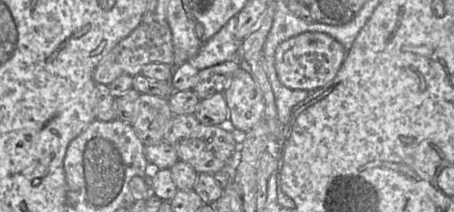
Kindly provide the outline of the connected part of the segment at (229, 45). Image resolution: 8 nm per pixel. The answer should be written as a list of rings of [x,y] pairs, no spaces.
[[[237,18],[230,19],[215,35],[207,40],[197,55],[188,62],[202,70],[231,59],[239,59],[242,40],[236,37]]]

